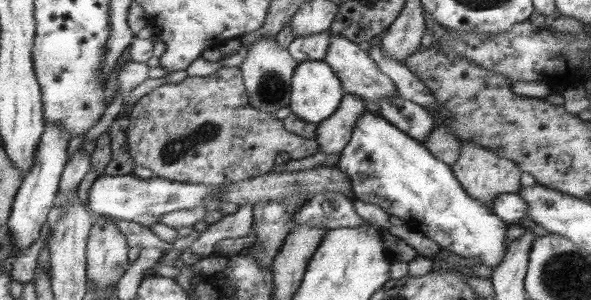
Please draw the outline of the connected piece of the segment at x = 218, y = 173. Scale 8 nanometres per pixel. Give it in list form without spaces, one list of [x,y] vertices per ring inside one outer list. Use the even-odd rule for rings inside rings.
[[[223,68],[207,77],[186,77],[179,84],[163,84],[154,90],[151,90],[148,94],[145,94],[142,98],[133,105],[129,116],[127,117],[128,124],[126,125],[125,135],[126,144],[128,146],[128,152],[131,154],[135,165],[142,166],[143,168],[149,168],[153,177],[163,178],[165,180],[175,180],[175,182],[187,182],[187,184],[205,184],[205,186],[221,186],[221,184],[233,184],[235,182],[241,182],[241,180],[255,178],[255,176],[261,176],[261,174],[268,174],[269,170],[273,168],[275,164],[275,156],[277,152],[280,152],[285,158],[293,159],[305,158],[305,156],[311,156],[316,152],[319,152],[319,144],[314,139],[303,139],[299,136],[294,136],[293,133],[286,132],[283,129],[281,120],[272,118],[270,113],[261,112],[249,105],[248,97],[242,84],[241,74],[238,68]]]

